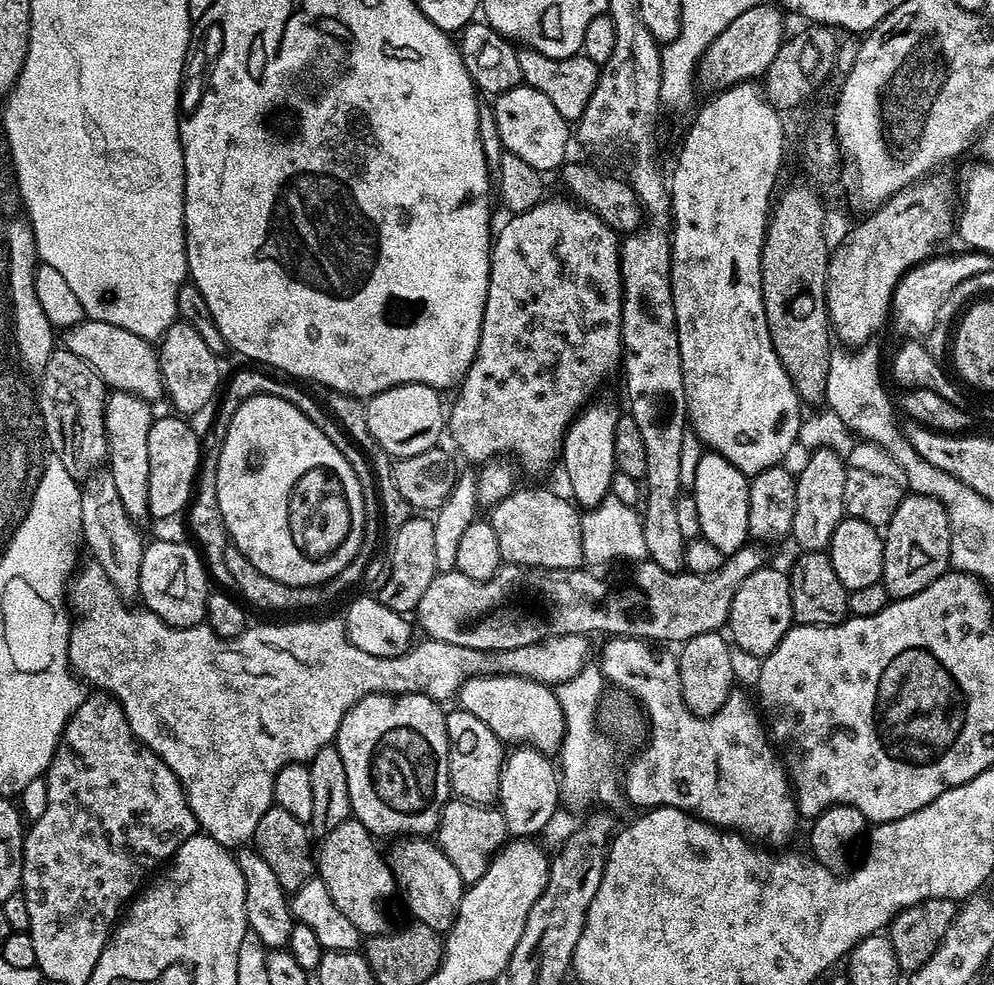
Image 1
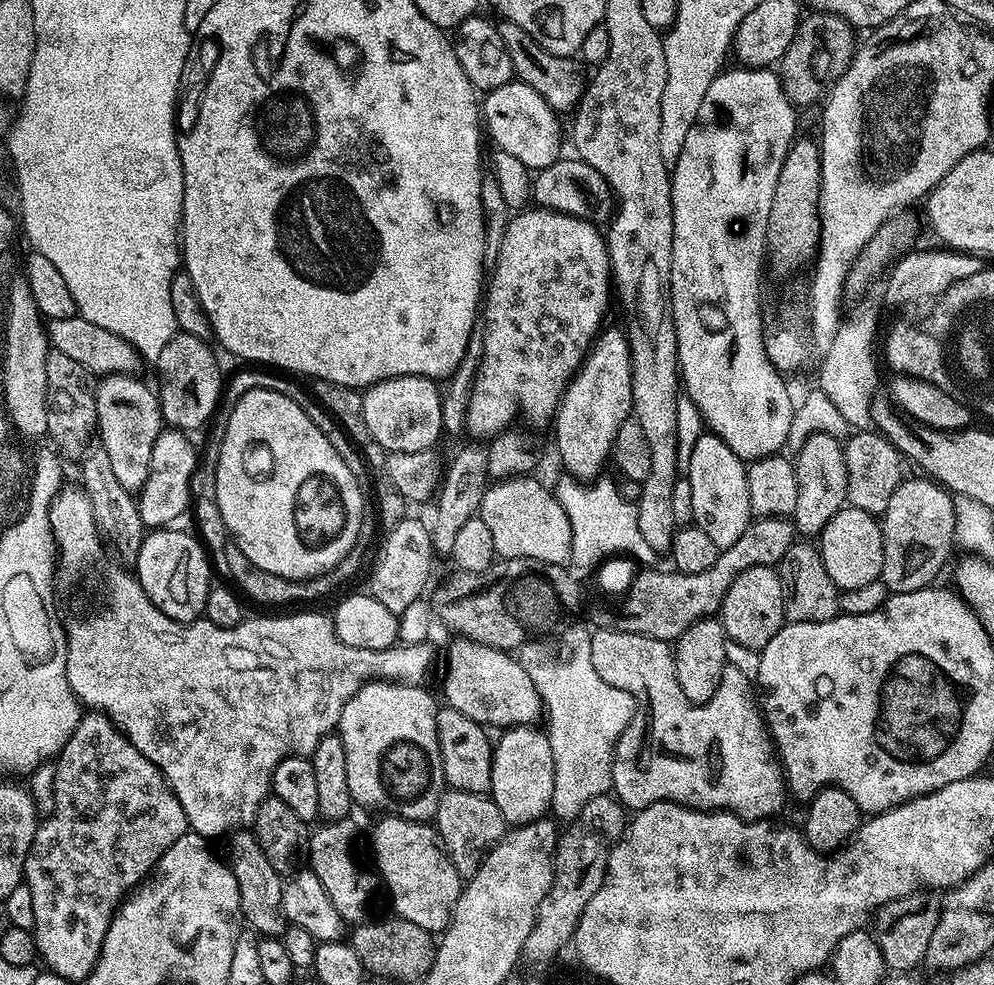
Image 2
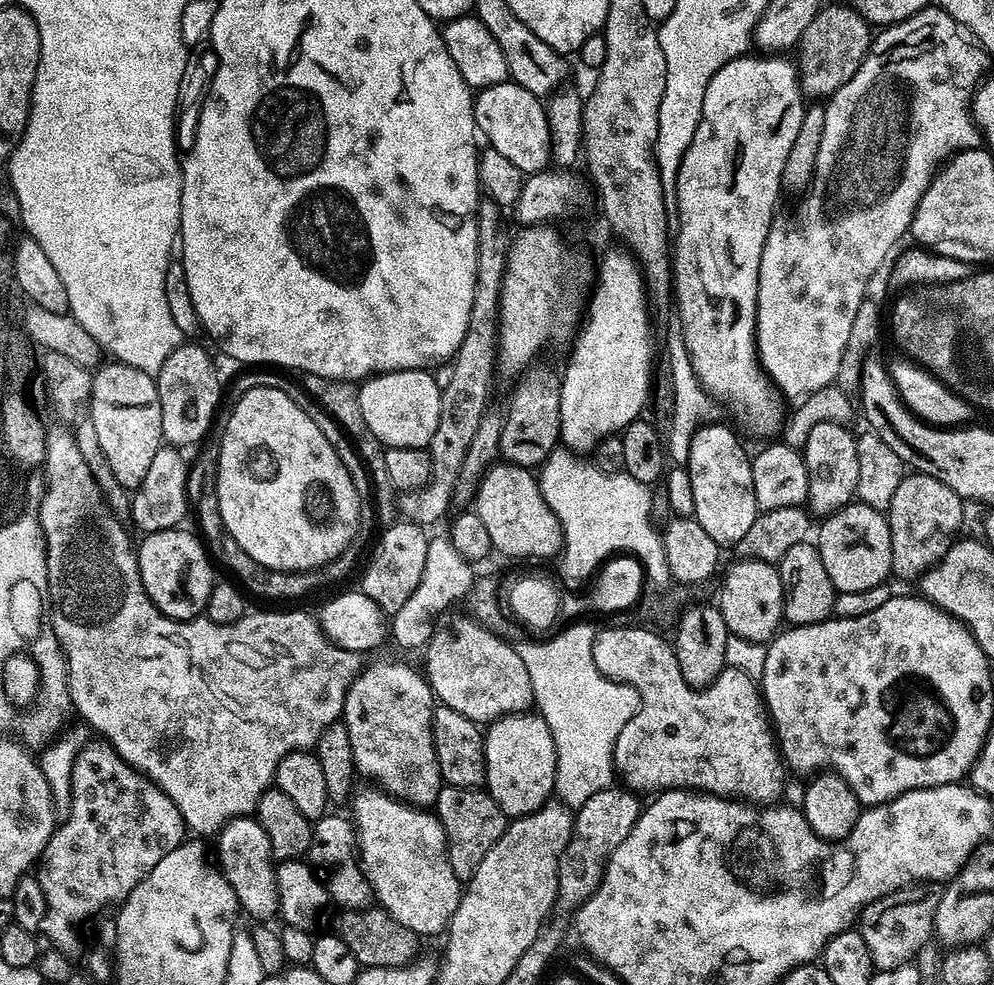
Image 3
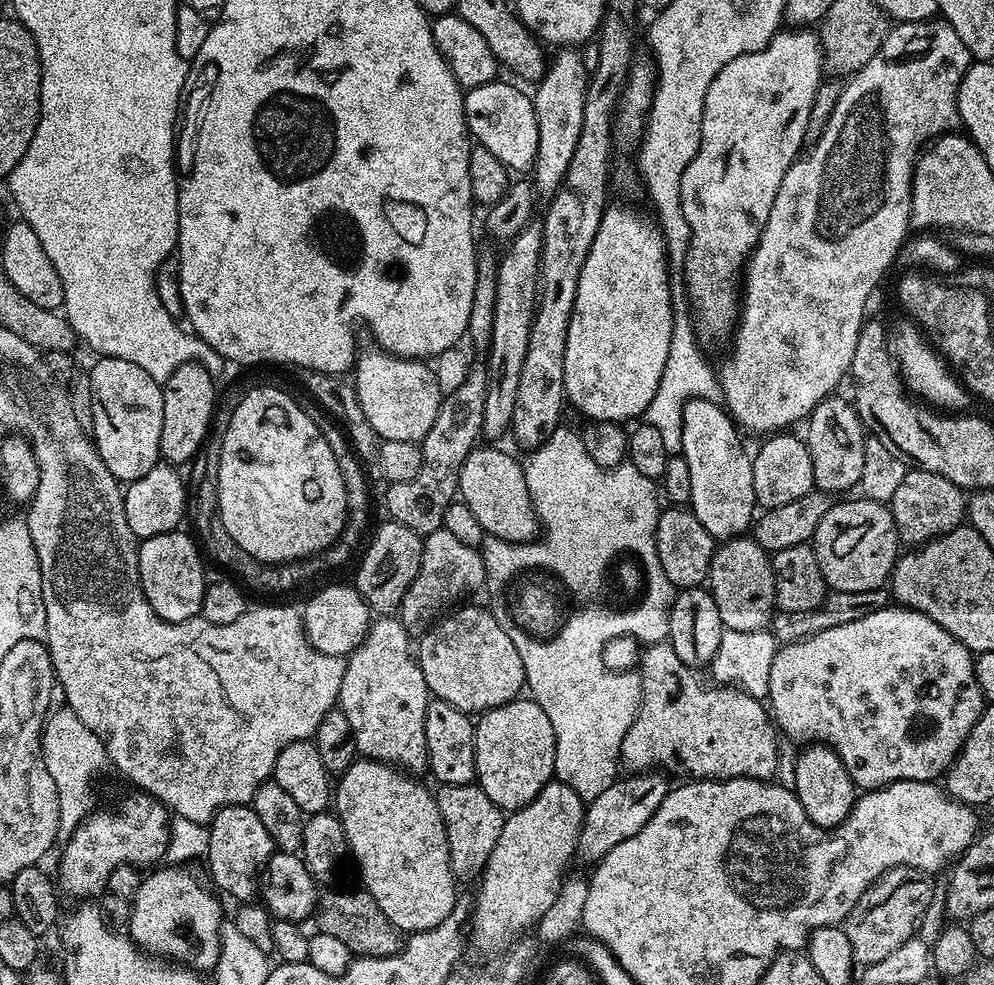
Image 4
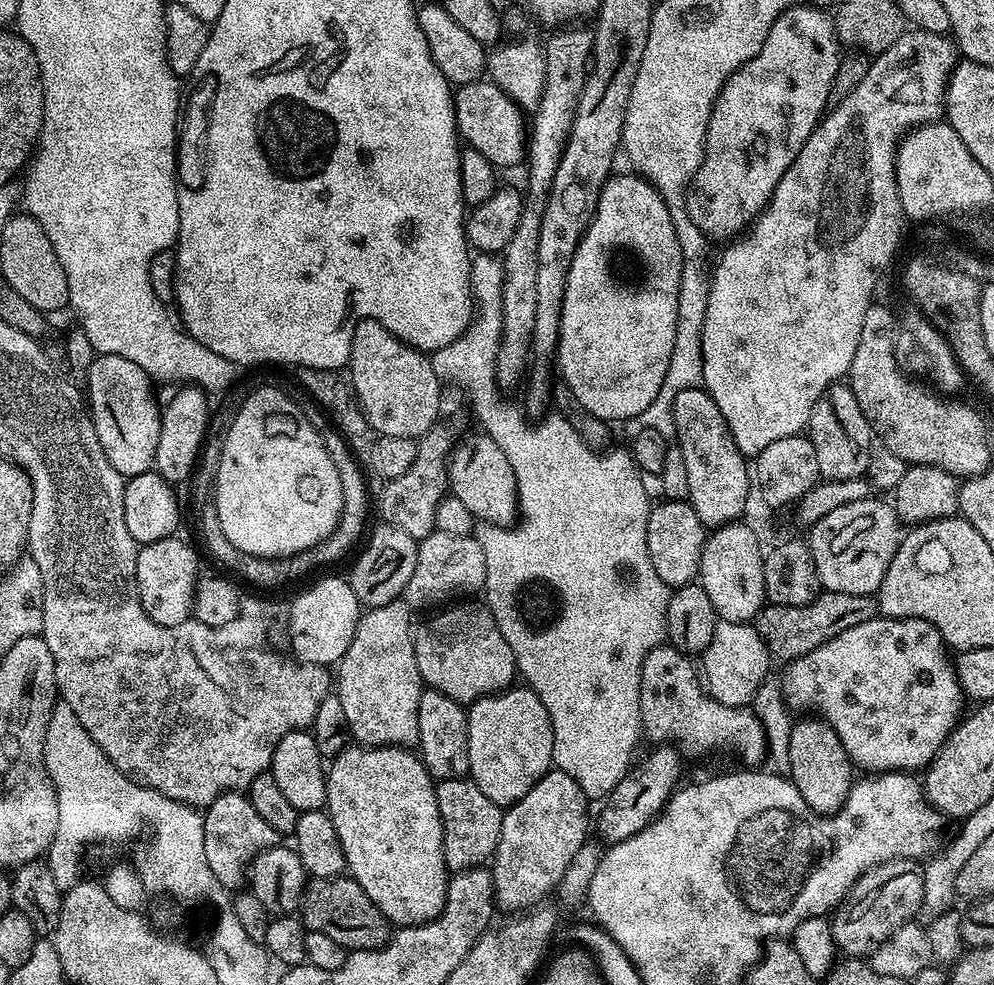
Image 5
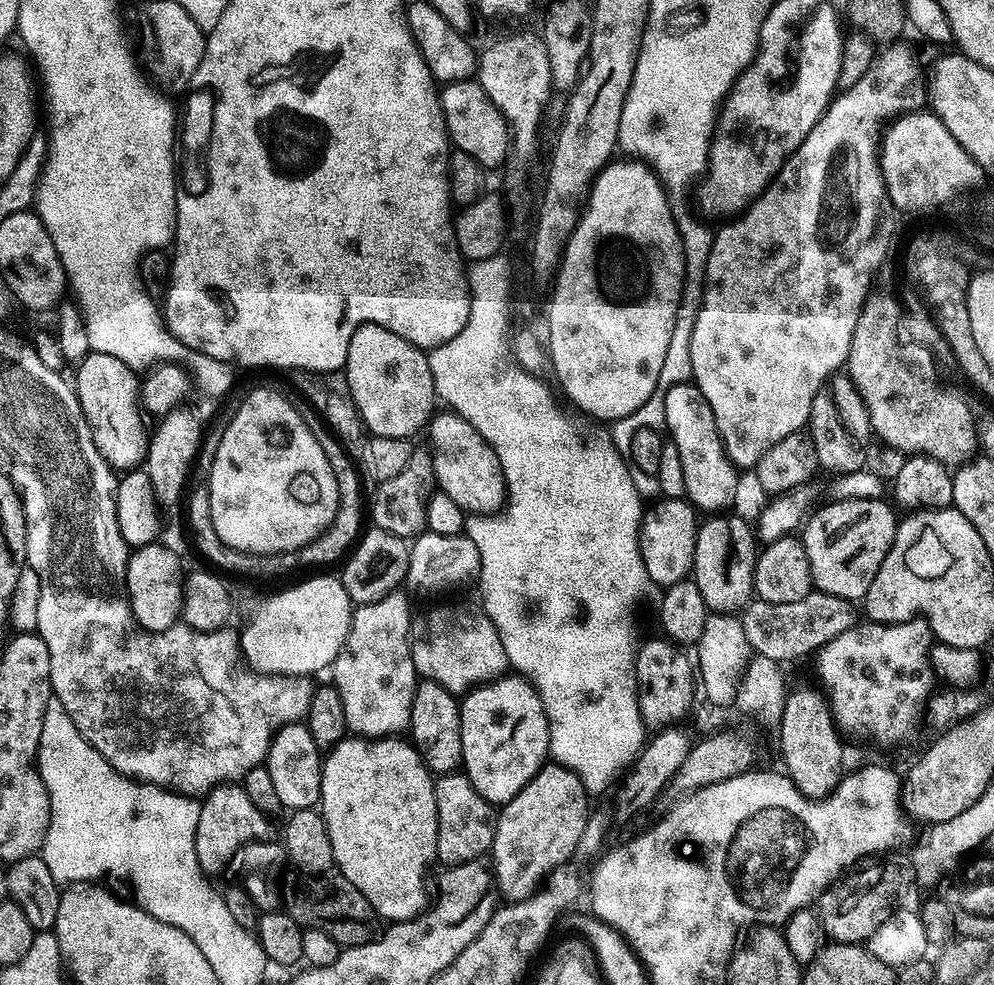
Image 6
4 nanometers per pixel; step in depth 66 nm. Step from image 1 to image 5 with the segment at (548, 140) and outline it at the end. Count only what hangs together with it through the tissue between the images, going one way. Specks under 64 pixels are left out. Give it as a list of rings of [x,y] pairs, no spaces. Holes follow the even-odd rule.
[[[487,79],[461,84],[454,92],[456,131],[465,145],[478,150],[497,169],[512,168],[526,156],[526,120],[505,92]]]

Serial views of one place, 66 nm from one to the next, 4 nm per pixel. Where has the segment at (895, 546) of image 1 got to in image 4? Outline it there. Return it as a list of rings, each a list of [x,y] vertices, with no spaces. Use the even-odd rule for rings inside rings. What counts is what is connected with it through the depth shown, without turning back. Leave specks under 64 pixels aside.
[[[912,468],[902,478],[901,485],[888,505],[901,541],[908,546],[919,546],[944,535],[951,528],[961,527],[966,516],[966,492],[940,474]]]

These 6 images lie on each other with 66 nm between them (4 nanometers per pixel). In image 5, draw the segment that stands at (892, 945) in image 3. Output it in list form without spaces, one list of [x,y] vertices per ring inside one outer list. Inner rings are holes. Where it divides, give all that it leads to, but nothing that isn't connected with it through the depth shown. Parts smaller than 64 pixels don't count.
[[[919,871],[900,872],[892,876],[864,905],[840,906],[831,913],[832,937],[837,949],[848,958],[864,958],[876,951],[889,934],[909,923],[923,901],[923,878]]]

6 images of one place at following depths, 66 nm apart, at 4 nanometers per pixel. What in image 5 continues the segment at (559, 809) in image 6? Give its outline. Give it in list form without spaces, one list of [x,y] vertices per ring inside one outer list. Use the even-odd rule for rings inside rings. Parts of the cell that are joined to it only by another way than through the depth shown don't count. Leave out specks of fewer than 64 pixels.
[[[550,770],[530,790],[530,794],[526,794],[526,798],[522,798],[504,812],[496,855],[490,864],[494,900],[499,907],[501,904],[502,907],[509,908],[512,914],[531,909],[543,901],[540,900],[543,896],[551,894],[552,887],[555,889],[561,883],[566,874],[566,866],[570,866],[574,854],[578,854],[584,841],[589,839],[588,804],[590,804],[589,797],[585,796],[578,782],[570,778],[570,774]]]

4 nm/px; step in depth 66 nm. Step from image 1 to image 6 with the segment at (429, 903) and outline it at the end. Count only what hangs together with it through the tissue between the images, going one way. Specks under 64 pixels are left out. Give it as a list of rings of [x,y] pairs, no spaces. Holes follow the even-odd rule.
[[[349,734],[344,737],[343,740],[339,740],[333,748],[327,749],[326,755],[322,760],[322,790],[320,791],[320,802],[318,805],[318,811],[320,817],[326,822],[326,834],[330,834],[330,850],[332,851],[332,863],[335,871],[339,875],[344,876],[350,882],[350,886],[355,886],[358,890],[358,894],[362,894],[362,898],[366,898],[366,902],[372,907],[373,913],[377,917],[381,916],[384,922],[395,922],[397,920],[409,920],[415,916],[419,916],[424,911],[426,905],[430,900],[430,892],[428,896],[428,867],[434,864],[436,860],[436,843],[438,842],[438,810],[436,809],[436,799],[434,798],[434,776],[433,773],[428,771],[428,767],[425,766],[424,760],[420,757],[420,752],[417,750],[415,744],[409,742],[407,739],[401,738],[399,735],[395,736],[382,736],[379,738],[365,738],[363,736],[357,736],[355,734]]]

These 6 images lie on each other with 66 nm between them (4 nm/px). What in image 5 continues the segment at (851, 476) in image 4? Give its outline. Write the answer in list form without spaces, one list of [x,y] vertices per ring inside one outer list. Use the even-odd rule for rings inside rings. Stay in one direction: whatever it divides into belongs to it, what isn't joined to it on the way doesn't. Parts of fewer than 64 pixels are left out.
[[[847,383],[830,385],[828,391],[818,398],[808,419],[806,435],[814,442],[818,470],[824,480],[849,480],[867,473],[874,447],[874,433],[866,414],[862,414],[862,406],[858,406],[858,398],[854,398]]]

